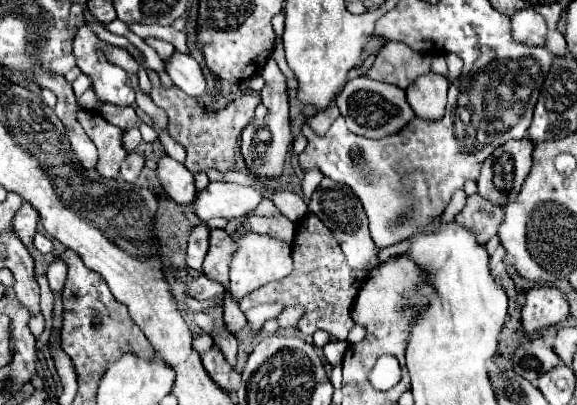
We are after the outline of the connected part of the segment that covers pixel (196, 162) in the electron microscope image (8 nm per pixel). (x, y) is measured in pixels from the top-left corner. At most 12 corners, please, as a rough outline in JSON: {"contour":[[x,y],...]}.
{"contour":[[156,71],[152,101],[192,173],[234,169],[238,135],[262,103],[248,91],[206,111]]}

